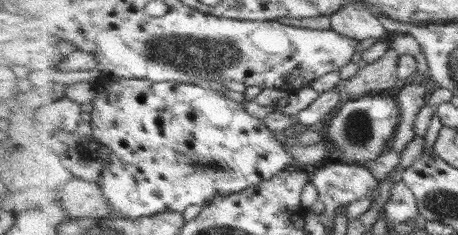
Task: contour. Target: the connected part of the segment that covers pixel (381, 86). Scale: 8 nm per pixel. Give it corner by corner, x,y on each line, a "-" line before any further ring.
388,46
384,56
366,65
348,79
336,84
336,89
347,95
347,100
356,100
368,95
377,94
381,90
394,88
398,82
398,63
402,54
394,52

